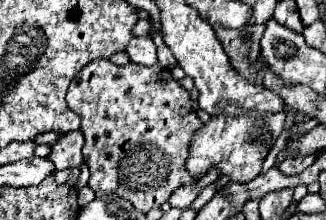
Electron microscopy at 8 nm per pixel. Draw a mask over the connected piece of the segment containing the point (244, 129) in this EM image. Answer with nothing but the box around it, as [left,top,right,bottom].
[186,114,286,182]

